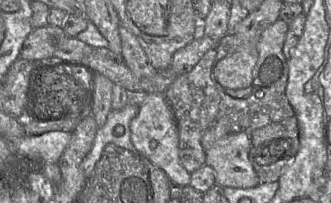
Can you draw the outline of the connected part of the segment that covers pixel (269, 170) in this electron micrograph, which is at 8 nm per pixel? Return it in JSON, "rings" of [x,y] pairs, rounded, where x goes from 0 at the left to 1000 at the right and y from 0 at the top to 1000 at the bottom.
{"rings":[[[840,94],[792,158],[776,217],[779,296],[767,340],[767,384],[755,424],[731,438],[689,438],[650,404],[665,468],[662,547],[650,596],[622,640],[607,685],[610,724],[622,744],[656,690],[692,660],[761,650],[819,606],[849,611],[864,635],[870,670],[837,685],[870,695],[879,734],[840,793],[813,813],[785,813],[764,783],[761,813],[779,862],[785,906],[840,892],[858,833],[891,778],[903,739],[900,596],[888,537],[864,473],[870,310],[855,271],[855,222],[867,153],[867,113]]]}

